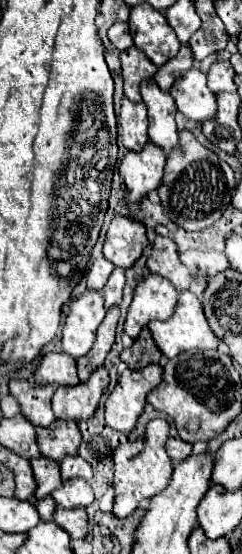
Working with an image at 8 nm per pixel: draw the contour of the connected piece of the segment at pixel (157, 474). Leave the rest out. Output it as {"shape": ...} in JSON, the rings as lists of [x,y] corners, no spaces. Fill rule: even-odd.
{"shape":[[[153,419],[147,425],[145,439],[139,439],[139,441],[133,441],[133,443],[127,443],[115,449],[115,457],[113,457],[115,461],[115,479],[113,479],[115,507],[113,507],[113,513],[117,517],[131,515],[139,507],[139,503],[167,489],[171,481],[171,473],[173,473],[173,463],[165,449],[167,439],[169,439],[169,423],[165,419]]]}

